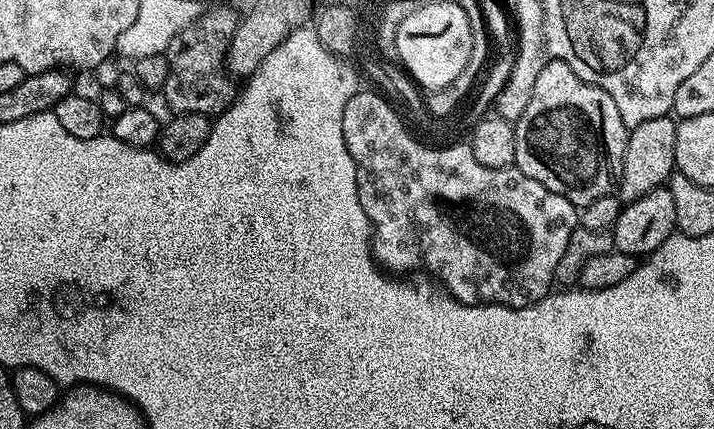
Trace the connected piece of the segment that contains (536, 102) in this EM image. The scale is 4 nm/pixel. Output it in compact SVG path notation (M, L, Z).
M551 60L542 66L542 74L534 82L534 94L514 123L515 167L534 182L542 182L546 190L562 194L577 209L617 191L630 130L618 114L614 98L606 90L582 82L566 62Z

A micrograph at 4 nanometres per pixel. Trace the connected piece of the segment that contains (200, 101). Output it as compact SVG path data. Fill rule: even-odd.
M228 8L205 11L190 26L186 26L172 40L167 41L166 55L170 74L166 78L162 95L173 113L193 112L215 118L232 104L238 95L233 77L226 71L228 44L236 33L238 16Z

